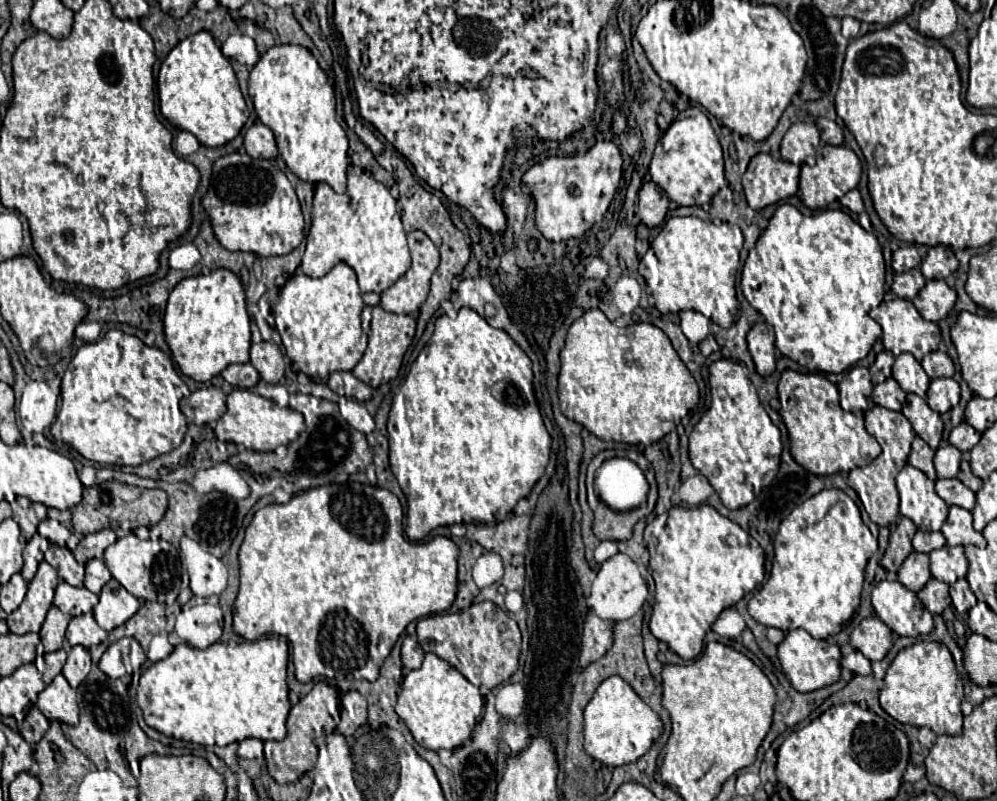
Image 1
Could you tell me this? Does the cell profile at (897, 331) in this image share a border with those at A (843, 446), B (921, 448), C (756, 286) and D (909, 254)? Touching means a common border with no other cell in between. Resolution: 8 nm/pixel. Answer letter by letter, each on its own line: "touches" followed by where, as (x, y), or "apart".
A: apart
B: apart
C: touches (875, 320)
D: apart

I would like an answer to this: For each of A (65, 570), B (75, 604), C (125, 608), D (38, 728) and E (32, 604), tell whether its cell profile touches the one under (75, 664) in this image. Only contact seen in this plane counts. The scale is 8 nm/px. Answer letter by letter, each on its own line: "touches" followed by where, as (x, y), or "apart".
A: apart
B: apart
C: apart
D: apart
E: apart

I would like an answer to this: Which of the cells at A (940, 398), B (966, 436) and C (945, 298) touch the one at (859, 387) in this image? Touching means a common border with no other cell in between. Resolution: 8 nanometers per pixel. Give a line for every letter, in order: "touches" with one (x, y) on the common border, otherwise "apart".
A: apart
B: apart
C: apart

